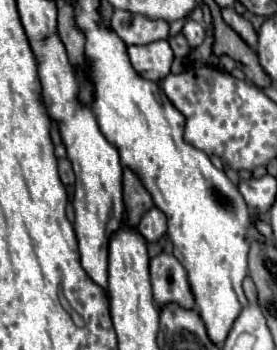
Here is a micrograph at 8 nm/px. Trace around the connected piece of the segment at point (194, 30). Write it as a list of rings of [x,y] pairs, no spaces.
[[[192,19],[186,21],[182,33],[184,33],[184,37],[188,39],[188,43],[190,43],[192,47],[198,47],[198,45],[204,41],[204,27],[202,27],[200,23],[192,21]]]

